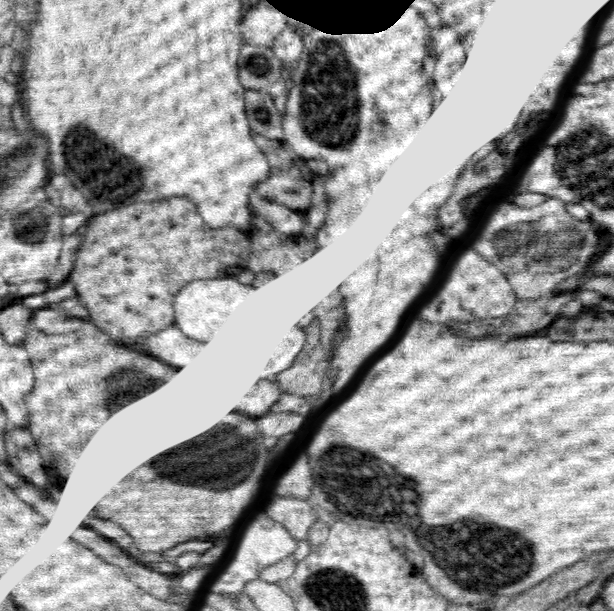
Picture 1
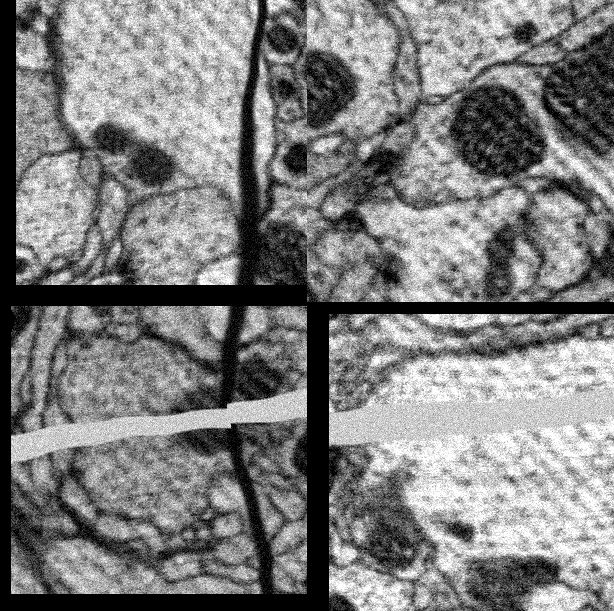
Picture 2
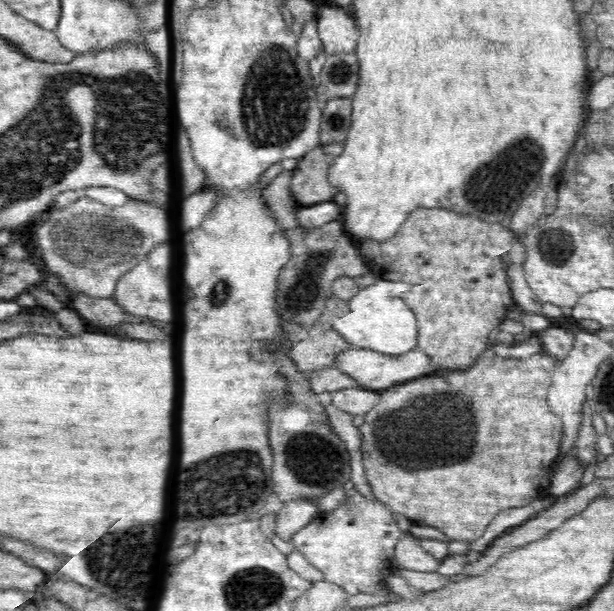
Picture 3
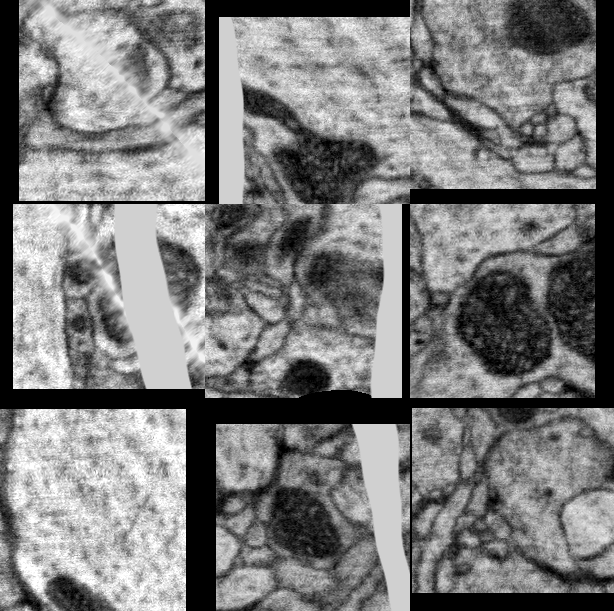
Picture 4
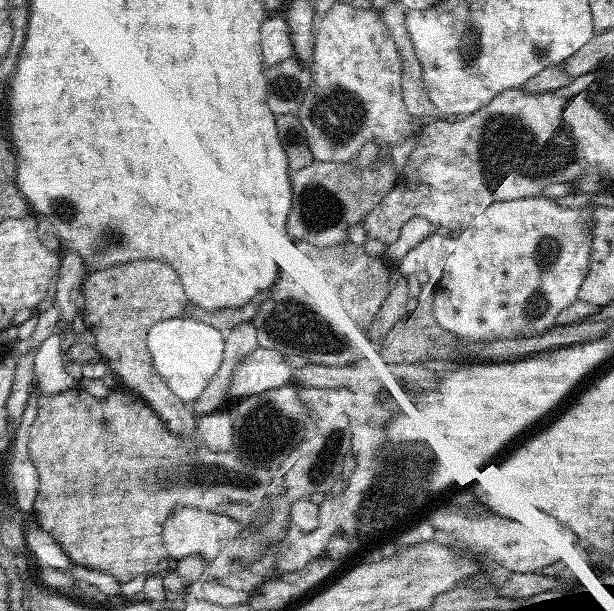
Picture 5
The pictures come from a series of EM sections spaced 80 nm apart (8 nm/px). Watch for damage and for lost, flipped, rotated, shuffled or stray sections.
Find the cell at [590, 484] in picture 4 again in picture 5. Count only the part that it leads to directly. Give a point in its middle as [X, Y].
[124, 302]

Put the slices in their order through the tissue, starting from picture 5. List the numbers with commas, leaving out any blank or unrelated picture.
5, 2, 4, 3, 1

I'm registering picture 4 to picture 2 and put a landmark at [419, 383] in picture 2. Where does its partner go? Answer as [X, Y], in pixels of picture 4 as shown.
[42, 189]

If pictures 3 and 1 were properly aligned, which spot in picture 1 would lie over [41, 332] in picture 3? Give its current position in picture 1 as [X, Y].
[594, 338]

